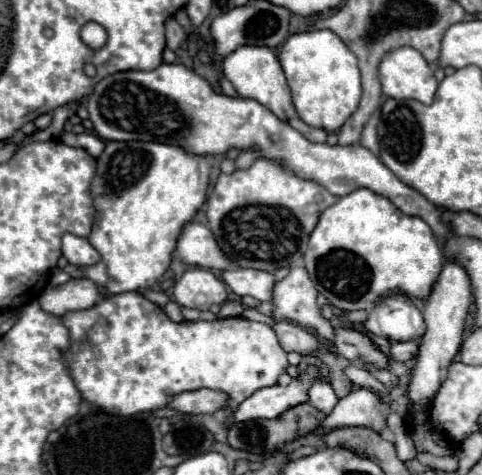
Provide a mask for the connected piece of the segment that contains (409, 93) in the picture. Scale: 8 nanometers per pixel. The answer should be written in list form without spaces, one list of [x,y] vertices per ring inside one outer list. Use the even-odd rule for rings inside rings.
[[[411,46],[393,50],[381,60],[379,80],[387,98],[413,98],[423,104],[433,102],[439,86],[429,62]]]

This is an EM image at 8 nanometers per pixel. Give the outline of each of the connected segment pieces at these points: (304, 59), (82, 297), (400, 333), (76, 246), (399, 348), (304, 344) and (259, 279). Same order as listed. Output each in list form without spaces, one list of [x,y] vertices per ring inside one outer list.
[[[311,30],[289,36],[281,46],[279,62],[287,76],[295,110],[309,126],[337,132],[343,122],[357,110],[361,100],[361,74],[357,58],[331,30]]]
[[[71,278],[63,286],[47,286],[37,298],[41,310],[61,316],[73,310],[85,310],[101,300],[101,290],[85,278]]]
[[[395,294],[381,300],[369,312],[361,328],[391,340],[421,340],[425,334],[425,320],[407,296]]]
[[[75,234],[63,236],[63,256],[75,266],[91,266],[99,262],[99,252],[89,244],[89,240]]]
[[[395,342],[391,346],[391,358],[395,362],[407,362],[417,354],[419,342]]]
[[[275,322],[273,326],[279,344],[285,352],[299,352],[299,354],[313,354],[317,350],[317,346],[321,344],[315,336],[311,336],[305,328],[295,326],[291,322]]]
[[[225,270],[221,280],[237,294],[237,296],[253,296],[261,302],[271,300],[271,290],[275,284],[275,276],[263,270]]]

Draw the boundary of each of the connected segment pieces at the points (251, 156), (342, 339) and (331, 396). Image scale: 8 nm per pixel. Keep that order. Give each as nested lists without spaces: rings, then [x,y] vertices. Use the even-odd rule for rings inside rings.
[[[244,150],[236,159],[236,166],[240,169],[247,169],[251,164],[259,158],[259,152],[257,150]]]
[[[335,328],[335,340],[333,344],[335,352],[351,362],[371,362],[377,368],[387,366],[387,358],[373,346],[373,342],[359,330],[343,330]]]
[[[317,382],[317,384],[311,388],[311,398],[309,398],[309,402],[311,402],[315,408],[319,408],[319,410],[323,410],[323,412],[329,414],[329,412],[333,410],[335,402],[337,402],[337,396],[335,396],[333,388],[331,388],[327,382]]]

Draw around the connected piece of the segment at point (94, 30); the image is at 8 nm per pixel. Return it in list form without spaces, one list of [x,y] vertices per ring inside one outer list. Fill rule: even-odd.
[[[89,22],[89,24],[85,24],[83,30],[81,30],[81,38],[83,38],[83,42],[89,44],[91,48],[101,48],[101,46],[105,44],[107,34],[105,34],[105,30],[103,30],[99,24]]]

